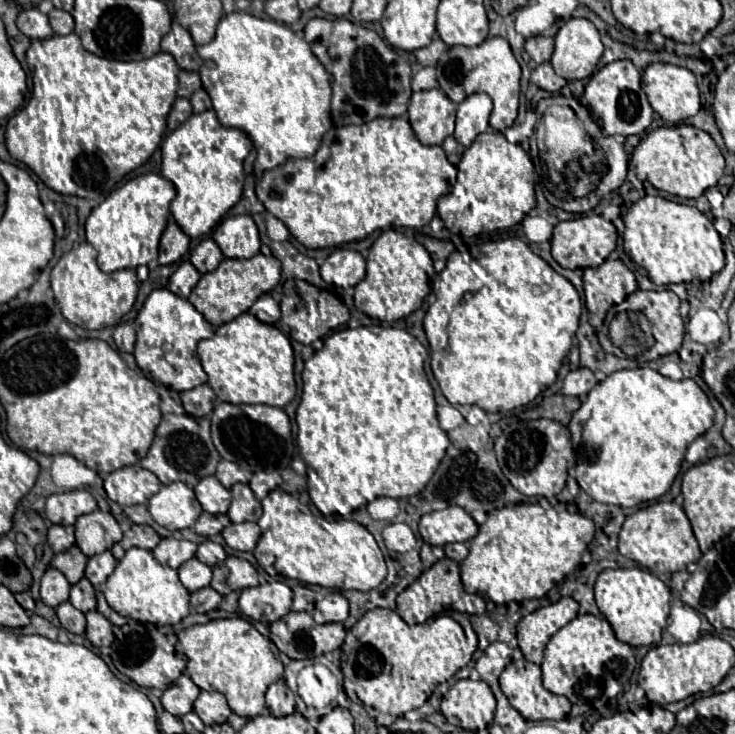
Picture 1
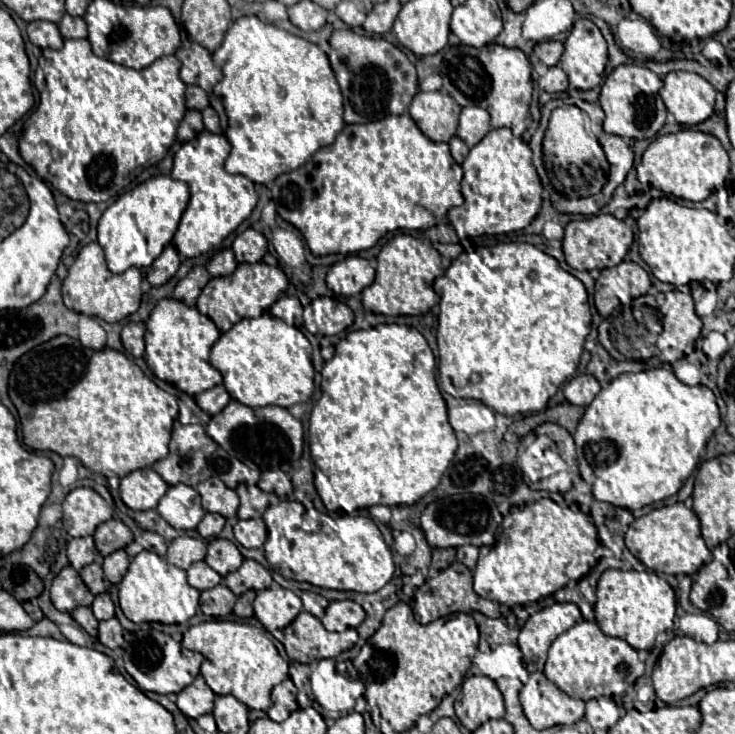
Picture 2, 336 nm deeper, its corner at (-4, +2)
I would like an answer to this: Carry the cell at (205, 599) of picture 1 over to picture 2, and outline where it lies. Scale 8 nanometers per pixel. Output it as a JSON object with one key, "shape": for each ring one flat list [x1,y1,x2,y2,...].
{"shape":[[218,585,200,593,200,609,208,617,226,617,232,613,236,603,236,595,226,587]]}

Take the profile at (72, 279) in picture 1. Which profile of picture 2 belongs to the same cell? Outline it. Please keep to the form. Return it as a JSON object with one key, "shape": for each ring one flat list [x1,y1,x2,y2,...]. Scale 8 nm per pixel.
{"shape":[[88,243,86,247,82,247,76,261,68,269,68,275,62,283,62,297,64,305,76,313,94,315,104,319,106,323,116,323,132,315,140,307,140,297,142,297,140,283,142,283,142,273,138,267,130,267,122,275,114,275,106,267,102,247,98,243]]}

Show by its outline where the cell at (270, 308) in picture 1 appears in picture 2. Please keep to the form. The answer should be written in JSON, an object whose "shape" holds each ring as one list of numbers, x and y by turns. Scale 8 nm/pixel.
{"shape":[[284,295,280,297,274,307,270,307,270,313,278,319,282,319,288,325,296,325,302,327,302,305,294,296]]}

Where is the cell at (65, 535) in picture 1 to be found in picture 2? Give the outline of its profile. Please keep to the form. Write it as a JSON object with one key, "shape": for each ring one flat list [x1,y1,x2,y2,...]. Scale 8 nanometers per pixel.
{"shape":[[80,537,80,539,70,539,68,541,68,559,70,565,80,571,82,567,94,563,98,559,98,549,94,545,92,537]]}

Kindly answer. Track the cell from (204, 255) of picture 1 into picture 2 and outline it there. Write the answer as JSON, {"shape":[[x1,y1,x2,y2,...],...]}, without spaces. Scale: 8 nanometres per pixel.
{"shape":[[222,249,222,251,218,251,218,253,208,261,208,265,206,265,206,269,208,269,208,273,210,273,212,277,232,275,232,273,236,271,236,267,238,267,238,261,236,261,232,249]]}

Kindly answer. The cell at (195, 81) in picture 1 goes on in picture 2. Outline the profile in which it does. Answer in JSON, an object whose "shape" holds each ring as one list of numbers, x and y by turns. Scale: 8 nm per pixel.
{"shape":[[188,85,188,89,186,89,186,107,196,109,196,111,204,111,208,105,210,105,208,95,198,85]]}

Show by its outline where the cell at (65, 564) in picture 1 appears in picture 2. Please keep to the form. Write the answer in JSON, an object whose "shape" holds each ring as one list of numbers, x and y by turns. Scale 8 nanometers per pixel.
{"shape":[[90,563,90,567,84,567,80,571,86,587,90,587,90,591,94,595,100,595,100,593,108,593,110,591,110,583,104,579,104,571,102,571,102,565,100,563]]}

